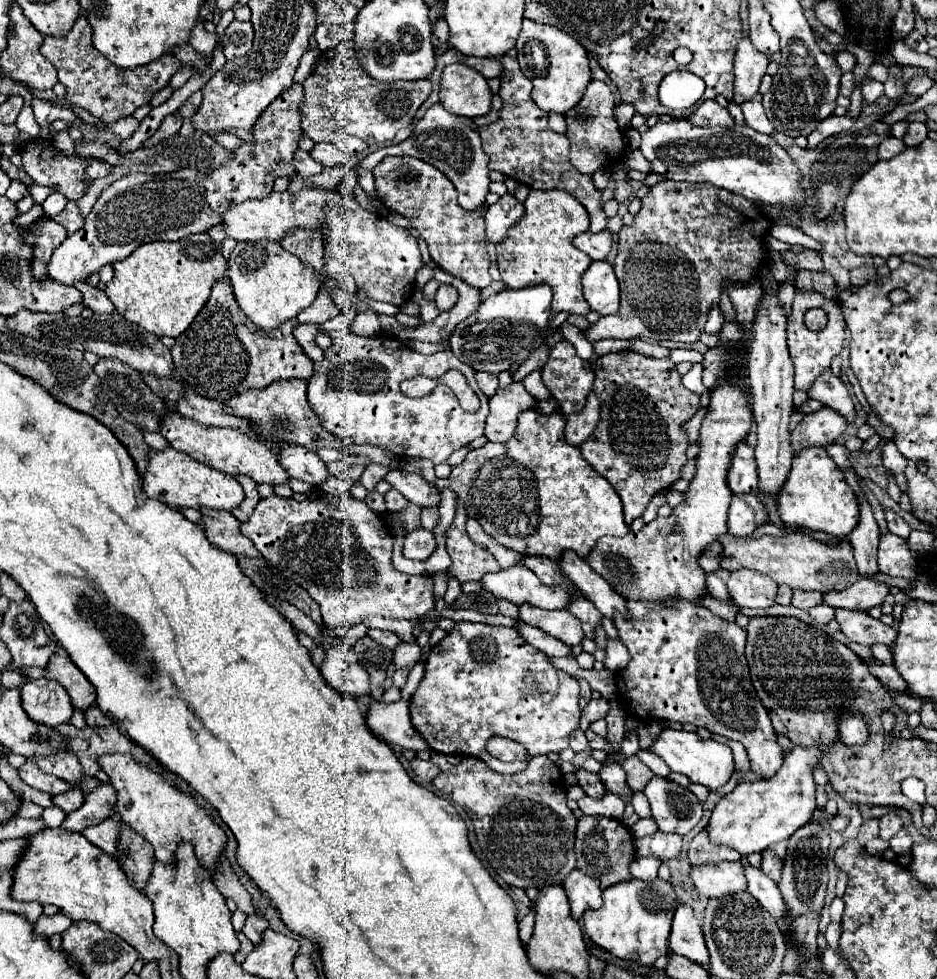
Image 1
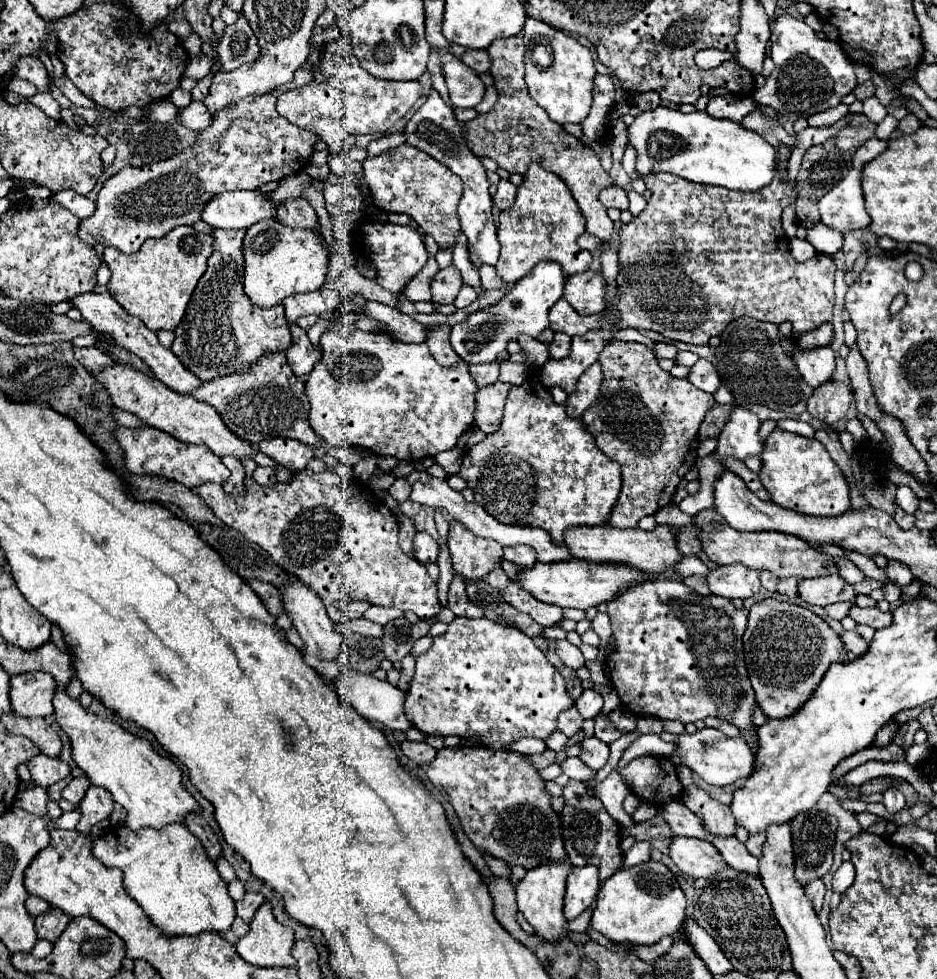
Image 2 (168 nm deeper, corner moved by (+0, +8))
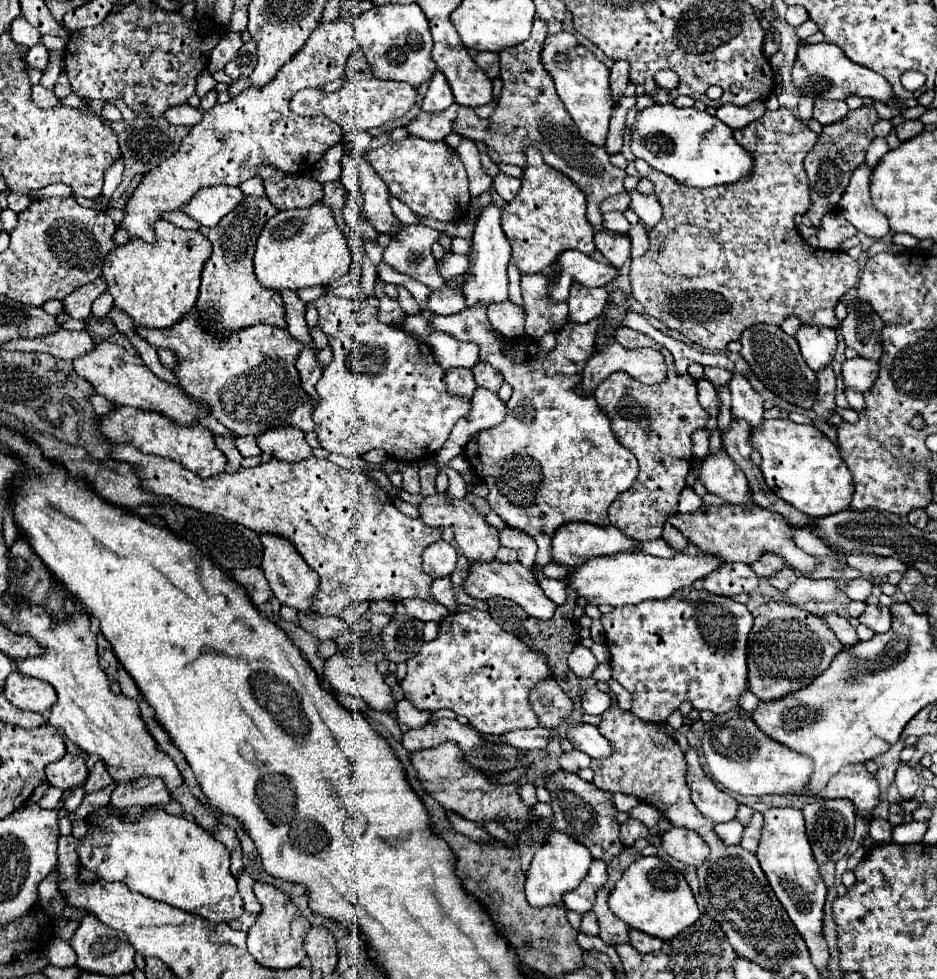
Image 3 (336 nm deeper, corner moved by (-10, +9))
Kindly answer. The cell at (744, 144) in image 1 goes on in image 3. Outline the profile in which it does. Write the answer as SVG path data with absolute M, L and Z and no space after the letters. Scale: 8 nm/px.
M657 103L637 113L635 127L631 129L631 151L637 159L647 161L687 187L727 185L753 171L753 159L735 141L731 127L705 111L697 111L695 107L677 109L673 103Z

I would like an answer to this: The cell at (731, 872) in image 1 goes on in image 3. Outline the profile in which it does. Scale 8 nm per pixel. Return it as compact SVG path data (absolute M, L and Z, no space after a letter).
M673 827L663 833L661 847L667 851L667 855L691 867L701 865L709 855L709 845L695 831L687 831L683 827Z

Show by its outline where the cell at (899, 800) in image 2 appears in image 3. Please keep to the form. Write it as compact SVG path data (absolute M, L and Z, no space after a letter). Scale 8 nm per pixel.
M899 765L895 773L895 785L903 799L913 799L919 789L919 773L909 765Z

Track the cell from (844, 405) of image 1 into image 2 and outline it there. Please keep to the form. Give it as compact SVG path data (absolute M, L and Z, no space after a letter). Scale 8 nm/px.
M815 348L815 350L795 350L795 366L811 388L823 386L833 380L835 372L835 354L831 348Z

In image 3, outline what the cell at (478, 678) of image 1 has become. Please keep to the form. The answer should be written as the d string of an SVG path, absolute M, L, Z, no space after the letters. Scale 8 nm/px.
M469 609L465 613L449 613L439 623L439 635L435 641L429 641L421 647L419 655L415 655L407 663L407 675L401 683L405 697L413 703L417 709L451 709L457 715L465 715L469 723L483 731L501 735L513 729L533 729L539 725L537 715L533 713L529 705L529 691L535 683L543 681L545 677L551 677L547 659L539 653L531 651L523 641L519 641L515 635L503 631L489 613L479 609Z

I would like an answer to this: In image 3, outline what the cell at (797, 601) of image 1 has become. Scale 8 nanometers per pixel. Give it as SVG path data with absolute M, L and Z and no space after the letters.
M785 567L785 569L781 569L779 573L771 575L771 577L769 577L769 583L771 583L773 587L777 587L777 589L787 589L795 579L797 579L797 573L795 573L793 569Z

